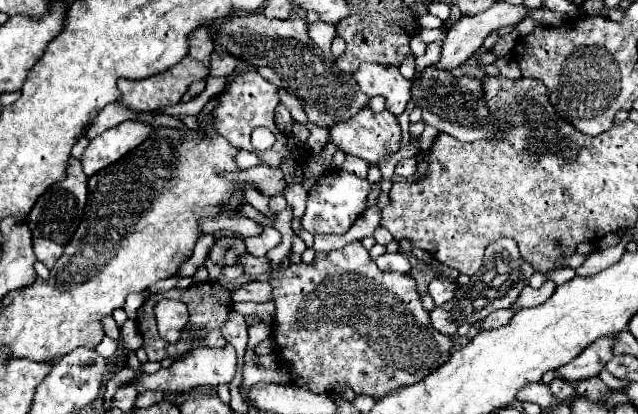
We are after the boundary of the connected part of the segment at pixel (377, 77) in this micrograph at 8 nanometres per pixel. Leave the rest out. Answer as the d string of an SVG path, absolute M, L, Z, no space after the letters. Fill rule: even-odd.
M361 64L353 74L357 84L367 96L383 96L385 108L399 116L409 98L411 98L411 82L407 82L399 68L385 68L383 64Z

